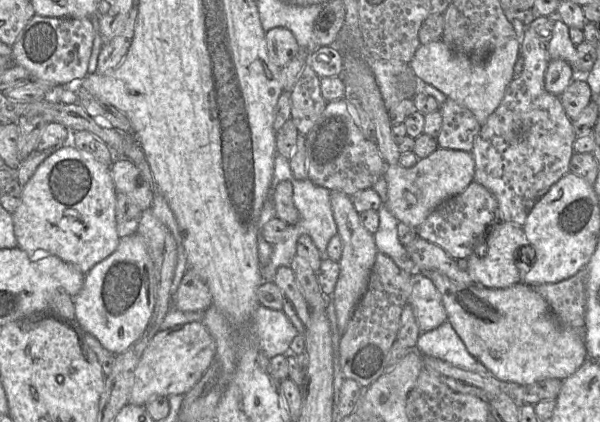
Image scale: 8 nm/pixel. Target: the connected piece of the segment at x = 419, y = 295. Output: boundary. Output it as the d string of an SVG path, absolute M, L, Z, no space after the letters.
M421 272L412 274L412 291L408 305L413 309L421 333L433 330L448 321L441 294L432 280Z

